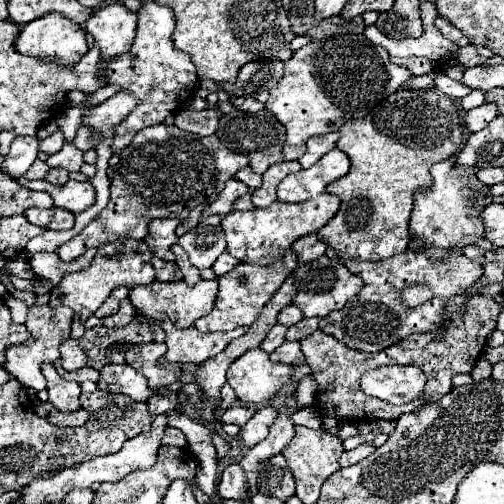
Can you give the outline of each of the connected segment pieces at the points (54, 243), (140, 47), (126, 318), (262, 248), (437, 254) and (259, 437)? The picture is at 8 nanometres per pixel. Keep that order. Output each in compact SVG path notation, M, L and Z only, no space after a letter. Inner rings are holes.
M46 230L44 234L32 238L28 244L26 244L26 250L24 250L24 258L30 260L32 254L36 252L56 252L60 244L64 244L68 238L74 238L76 232L70 230L70 232L52 232L52 230ZM70 234L70 236L68 236Z
M144 2L138 12L138 30L132 48L126 54L114 56L114 60L102 64L106 84L114 84L120 90L130 92L138 98L138 106L118 126L114 126L114 140L112 140L114 154L120 154L132 142L136 132L140 132L142 128L160 124L168 114L174 114L180 108L184 108L186 102L196 92L198 84L196 66L192 64L188 54L178 52L174 48L172 32L174 32L174 12L168 6L160 6L156 2Z
M122 300L120 310L118 310L114 316L104 318L102 322L104 322L104 326L108 326L108 328L124 328L126 324L130 324L130 322L134 320L136 314L138 314L138 312L136 312L136 308L130 304L130 300Z
M320 194L312 200L300 202L300 204L286 204L286 202L272 202L264 210L248 210L240 212L234 210L222 218L222 230L226 232L228 240L228 252L238 258L244 264L256 264L256 266L268 266L278 260L278 256L286 254L294 240L306 234L318 232L340 208L340 198L334 194Z
M454 158L438 162L430 168L434 176L432 188L418 192L414 198L414 210L410 218L410 248L426 250L430 260L444 260L446 250L464 248L484 238L482 210L492 204L492 194L486 184L476 178L474 168L454 168Z
M270 404L256 410L256 414L250 418L250 422L246 422L246 426L240 430L242 444L246 448L252 448L254 444L262 442L270 430L272 422L274 422L274 408L270 408Z

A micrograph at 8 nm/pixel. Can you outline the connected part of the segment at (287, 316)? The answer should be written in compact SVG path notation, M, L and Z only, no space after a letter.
M290 304L290 306L286 306L286 308L282 308L280 310L280 314L278 314L278 324L282 324L282 326L294 326L294 324L298 324L302 320L302 312L294 306L294 304Z

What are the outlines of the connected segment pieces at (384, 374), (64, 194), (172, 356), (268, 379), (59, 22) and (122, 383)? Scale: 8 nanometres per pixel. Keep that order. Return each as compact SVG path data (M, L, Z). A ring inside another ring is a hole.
M410 364L378 366L378 368L362 374L362 380L360 380L364 394L382 398L390 404L400 404L400 396L418 398L425 384L425 374Z
M20 178L18 180L24 188L28 190L44 190L54 198L54 206L64 208L68 212L84 212L86 208L90 208L96 202L96 190L90 182L76 182L76 180L68 180L64 186L54 186L54 184L46 184L44 180L26 180Z
M164 320L162 328L166 334L166 346L168 346L168 352L160 360L162 364L168 364L168 362L202 364L204 360L220 354L234 338L240 338L246 332L246 328L242 326L230 332L212 332L212 334L198 332L196 328L178 330L170 320Z
M262 348L240 356L226 374L228 384L244 404L264 404L290 380L290 366L270 362Z
M50 12L38 20L24 24L16 40L16 48L26 56L36 56L40 60L56 60L60 66L74 66L88 52L86 32L82 30L82 26L66 20L56 12Z
M108 364L102 368L98 388L110 394L126 394L134 402L146 402L152 396L146 378L128 364Z

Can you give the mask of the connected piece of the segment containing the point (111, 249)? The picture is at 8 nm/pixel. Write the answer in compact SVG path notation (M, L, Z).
M116 240L110 242L106 246L102 246L94 258L94 262L90 264L90 268L74 272L70 276L64 276L60 280L60 284L56 284L50 292L50 308L58 308L58 306L68 306L72 308L82 322L86 322L110 296L110 292L118 286L146 286L152 284L156 278L156 272L150 264L150 256L152 252L148 250L144 240Z

